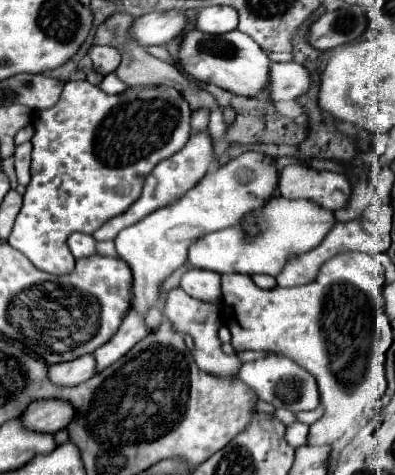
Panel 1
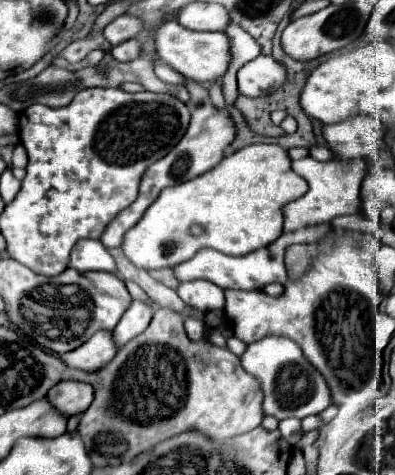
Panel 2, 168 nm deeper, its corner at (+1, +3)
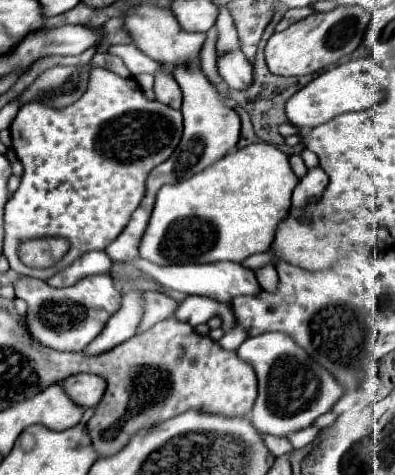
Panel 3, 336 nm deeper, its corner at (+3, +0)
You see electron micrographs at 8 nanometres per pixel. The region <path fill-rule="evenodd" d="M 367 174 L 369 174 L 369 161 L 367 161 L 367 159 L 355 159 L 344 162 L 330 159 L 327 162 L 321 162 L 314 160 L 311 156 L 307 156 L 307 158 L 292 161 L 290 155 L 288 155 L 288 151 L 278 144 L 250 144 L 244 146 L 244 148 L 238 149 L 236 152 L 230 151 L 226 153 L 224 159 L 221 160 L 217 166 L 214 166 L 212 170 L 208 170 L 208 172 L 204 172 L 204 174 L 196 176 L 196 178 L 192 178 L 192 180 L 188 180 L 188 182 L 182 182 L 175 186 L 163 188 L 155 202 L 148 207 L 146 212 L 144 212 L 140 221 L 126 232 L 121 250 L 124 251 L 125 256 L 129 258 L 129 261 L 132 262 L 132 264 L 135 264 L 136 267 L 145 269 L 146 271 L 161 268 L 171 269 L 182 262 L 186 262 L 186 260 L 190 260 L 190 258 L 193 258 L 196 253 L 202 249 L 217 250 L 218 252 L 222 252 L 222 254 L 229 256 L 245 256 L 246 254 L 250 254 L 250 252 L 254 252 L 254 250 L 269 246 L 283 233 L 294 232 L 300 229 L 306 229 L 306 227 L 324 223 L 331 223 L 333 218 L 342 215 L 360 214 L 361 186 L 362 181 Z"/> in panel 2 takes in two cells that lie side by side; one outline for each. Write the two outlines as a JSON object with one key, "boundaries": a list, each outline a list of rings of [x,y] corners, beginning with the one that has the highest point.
{"boundaries":[[[[250,144],[244,146],[244,148],[238,149],[236,152],[230,151],[226,153],[224,159],[221,160],[217,166],[214,166],[212,170],[208,170],[208,172],[204,172],[204,174],[196,176],[196,178],[192,178],[192,180],[188,180],[188,182],[182,182],[175,186],[163,188],[155,202],[144,212],[140,221],[126,232],[121,250],[124,251],[125,256],[129,258],[132,264],[135,264],[138,268],[149,271],[161,268],[171,269],[182,262],[186,262],[186,260],[190,260],[190,258],[193,258],[196,253],[202,249],[217,250],[229,256],[245,256],[246,254],[250,254],[250,252],[254,252],[254,250],[269,246],[283,234],[283,208],[285,208],[288,203],[302,197],[308,190],[308,183],[303,180],[302,176],[299,176],[299,174],[296,174],[296,172],[292,170],[292,162],[288,151],[278,144]]],[[[307,156],[307,158],[293,161],[291,165],[292,170],[308,183],[308,190],[302,197],[288,203],[283,208],[283,233],[331,223],[333,218],[342,215],[360,214],[362,181],[369,174],[369,161],[367,159],[344,162],[330,159],[327,162],[321,162]]]]}

